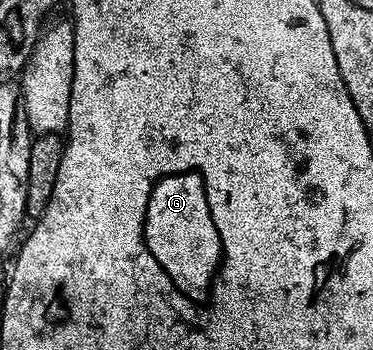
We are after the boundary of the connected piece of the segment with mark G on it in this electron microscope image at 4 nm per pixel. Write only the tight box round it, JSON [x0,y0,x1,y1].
[143,171,223,301]

